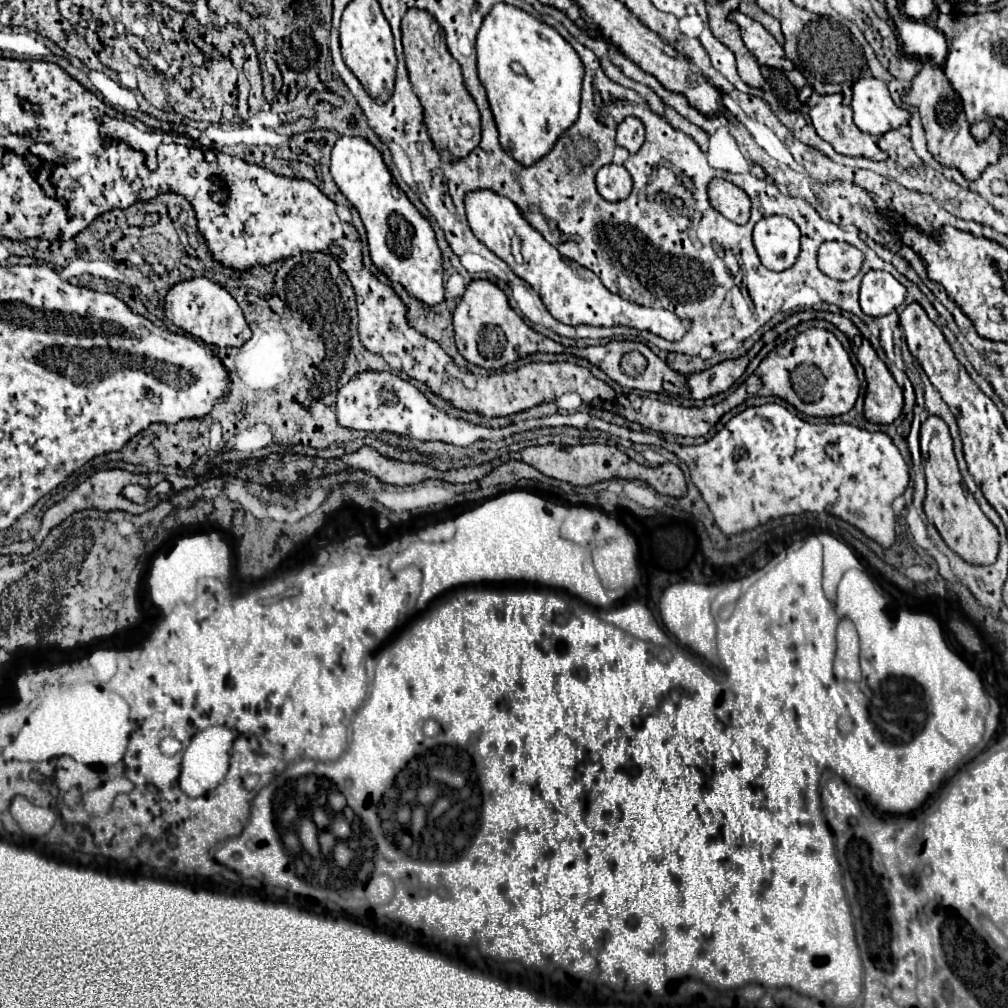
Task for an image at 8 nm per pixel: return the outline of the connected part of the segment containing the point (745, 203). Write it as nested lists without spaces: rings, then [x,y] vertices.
[[[714,178],[708,186],[710,204],[736,224],[746,224],[750,218],[750,198],[748,194],[724,178]]]

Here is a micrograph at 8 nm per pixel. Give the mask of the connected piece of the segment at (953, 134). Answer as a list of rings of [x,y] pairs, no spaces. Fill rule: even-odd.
[[[930,60],[924,62],[922,70],[914,76],[912,88],[904,92],[902,102],[906,106],[916,106],[922,116],[922,124],[928,138],[928,150],[936,160],[942,164],[958,168],[968,180],[976,180],[988,164],[996,164],[1000,156],[1000,138],[996,134],[990,134],[986,140],[976,142],[970,134],[970,124],[964,114],[964,106],[960,96],[954,92],[954,88],[948,84],[948,78],[944,76],[944,70]]]

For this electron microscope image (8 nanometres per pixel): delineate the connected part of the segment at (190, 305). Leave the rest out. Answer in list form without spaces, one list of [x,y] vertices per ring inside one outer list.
[[[192,278],[174,284],[164,296],[164,314],[186,334],[218,348],[242,346],[250,338],[250,328],[236,300],[229,293],[215,291],[215,283],[208,278]]]

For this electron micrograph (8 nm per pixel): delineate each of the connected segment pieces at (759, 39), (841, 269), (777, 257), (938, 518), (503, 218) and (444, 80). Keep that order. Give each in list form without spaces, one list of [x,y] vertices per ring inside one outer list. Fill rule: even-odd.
[[[732,12],[730,20],[736,22],[742,30],[742,40],[748,46],[748,50],[758,58],[760,64],[780,68],[780,70],[792,70],[794,64],[784,56],[784,48],[776,42],[776,38],[756,20],[742,12]]]
[[[824,242],[818,250],[818,268],[836,280],[854,278],[864,262],[864,254],[846,242]]]
[[[768,216],[754,226],[754,246],[768,270],[788,270],[800,254],[800,228],[786,216]]]
[[[930,416],[920,428],[920,450],[926,466],[926,500],[924,500],[924,512],[928,516],[928,522],[936,526],[944,542],[968,564],[992,564],[996,562],[998,554],[998,530],[996,526],[984,516],[980,506],[976,504],[974,496],[964,486],[962,474],[958,468],[958,462],[954,458],[952,450],[952,438],[950,430],[944,420],[938,416]]]
[[[472,190],[466,192],[464,204],[474,236],[540,294],[544,306],[556,320],[570,326],[630,326],[636,330],[648,330],[666,340],[680,340],[684,336],[686,328],[674,312],[662,308],[646,308],[636,302],[624,300],[618,294],[612,294],[592,270],[560,256],[560,252],[552,244],[548,244],[544,236],[536,232],[536,228],[528,224],[520,208],[510,198],[500,196],[494,190]],[[512,248],[520,248],[522,260],[516,260]]]
[[[410,8],[402,18],[402,44],[410,82],[424,106],[424,124],[434,146],[450,150],[456,158],[468,156],[480,144],[480,112],[464,86],[460,64],[446,48],[444,30],[430,12]]]

